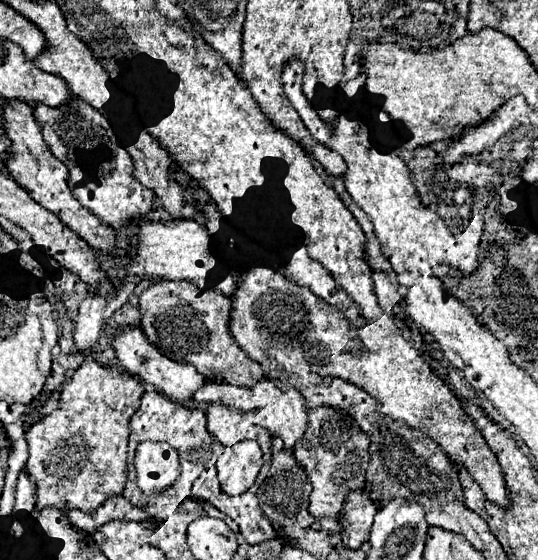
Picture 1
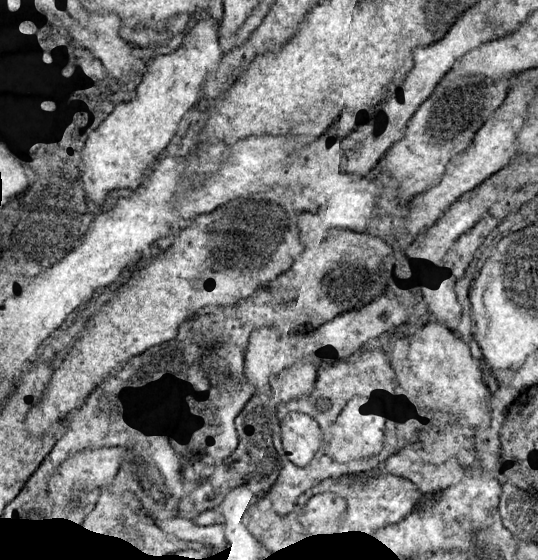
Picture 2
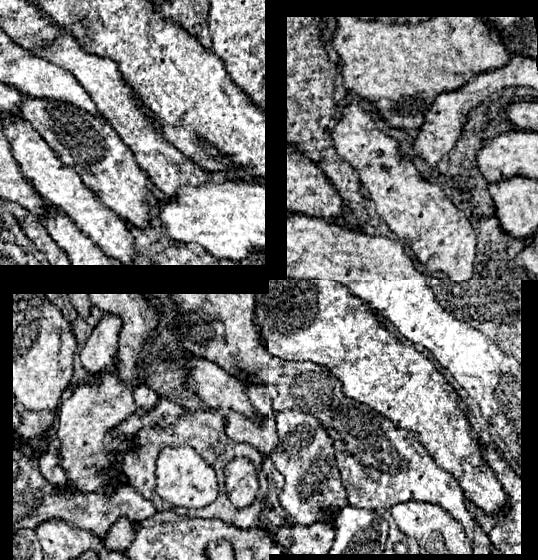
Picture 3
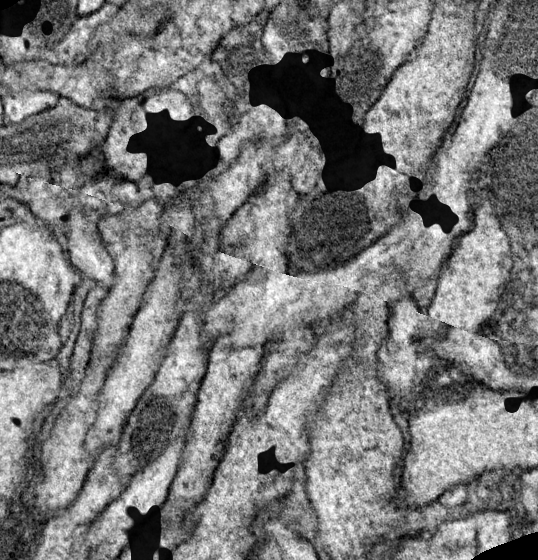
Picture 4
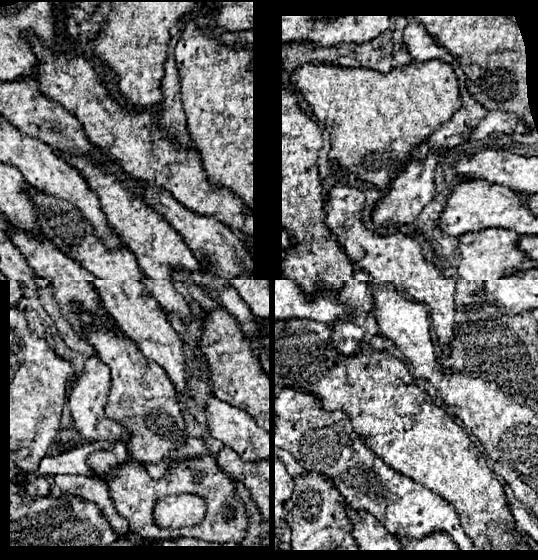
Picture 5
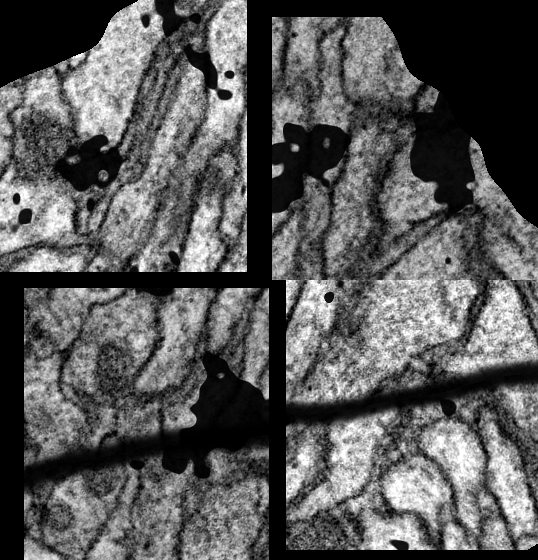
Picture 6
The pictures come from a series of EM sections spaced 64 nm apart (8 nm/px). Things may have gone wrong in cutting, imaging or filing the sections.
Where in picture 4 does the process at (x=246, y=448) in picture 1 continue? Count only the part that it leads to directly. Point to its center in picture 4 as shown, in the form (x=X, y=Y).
(x=210, y=93)

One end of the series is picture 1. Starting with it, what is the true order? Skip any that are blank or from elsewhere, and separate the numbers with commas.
1, 2, 3, 4, 5, 6

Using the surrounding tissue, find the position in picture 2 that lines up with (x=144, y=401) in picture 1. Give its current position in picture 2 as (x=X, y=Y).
(x=380, y=355)

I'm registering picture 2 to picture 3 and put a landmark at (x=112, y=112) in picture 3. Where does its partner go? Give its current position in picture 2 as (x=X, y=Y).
(x=414, y=98)

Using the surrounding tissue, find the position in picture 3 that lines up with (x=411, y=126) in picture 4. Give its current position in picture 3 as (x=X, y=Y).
(x=389, y=368)

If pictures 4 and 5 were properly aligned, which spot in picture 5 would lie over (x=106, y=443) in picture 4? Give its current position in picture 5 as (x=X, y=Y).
(x=12, y=218)

